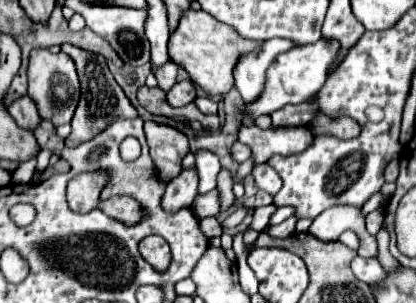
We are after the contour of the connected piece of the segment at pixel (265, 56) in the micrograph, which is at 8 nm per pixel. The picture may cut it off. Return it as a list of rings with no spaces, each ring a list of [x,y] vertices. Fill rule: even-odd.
[[[274,38],[274,40],[262,42],[258,48],[248,52],[246,56],[242,56],[242,60],[238,60],[238,64],[234,68],[234,86],[240,92],[242,100],[252,102],[260,96],[260,92],[264,90],[266,68],[272,64],[272,60],[280,52],[286,52],[290,48],[294,48],[294,44],[290,40]]]

